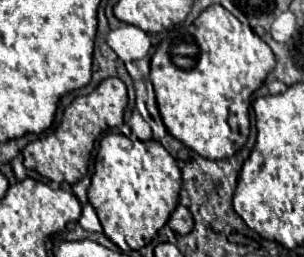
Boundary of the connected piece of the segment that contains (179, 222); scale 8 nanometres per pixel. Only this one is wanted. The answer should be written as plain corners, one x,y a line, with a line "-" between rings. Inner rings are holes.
178,206
178,208
174,210
174,214
170,216
170,220
168,220
168,226
170,226
176,234
188,234
188,232
192,230
192,226
194,226
194,220
192,220
190,210
184,208
184,206

